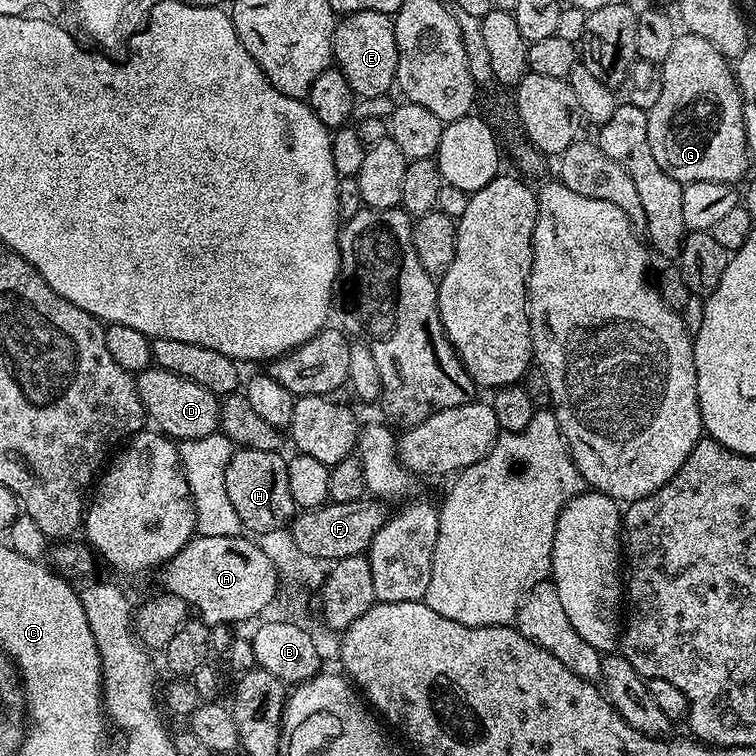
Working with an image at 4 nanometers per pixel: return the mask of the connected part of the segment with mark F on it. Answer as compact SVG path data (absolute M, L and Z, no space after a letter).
M363 498L340 503L329 502L320 508L301 511L291 521L290 531L298 548L308 555L312 562L318 562L318 560L335 562L342 558L367 553L369 546L372 545L374 534L378 534L378 530L382 530L389 515L389 505L376 498Z

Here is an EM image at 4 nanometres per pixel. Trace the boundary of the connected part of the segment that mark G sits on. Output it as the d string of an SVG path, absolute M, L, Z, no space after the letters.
M680 34L677 35L674 47L670 50L670 58L664 60L660 72L662 92L658 97L658 102L655 102L653 108L647 111L648 141L650 142L650 154L654 154L654 162L658 162L658 166L662 166L662 170L666 170L666 174L670 174L670 178L679 180L683 185L702 182L703 180L727 185L735 185L737 183L736 180L741 179L740 181L743 181L746 173L749 171L747 168L748 163L750 163L750 157L748 154L748 143L746 142L744 107L742 106L742 98L740 97L740 88L736 85L736 74L730 61L718 50L714 50L714 46L710 46L710 42L706 42L706 38L698 38L691 34Z

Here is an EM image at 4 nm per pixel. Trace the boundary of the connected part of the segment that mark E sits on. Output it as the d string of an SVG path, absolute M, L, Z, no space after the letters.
M358 10L341 15L332 35L332 58L335 67L350 82L360 98L387 96L396 83L398 46L394 34L395 19L378 10Z

